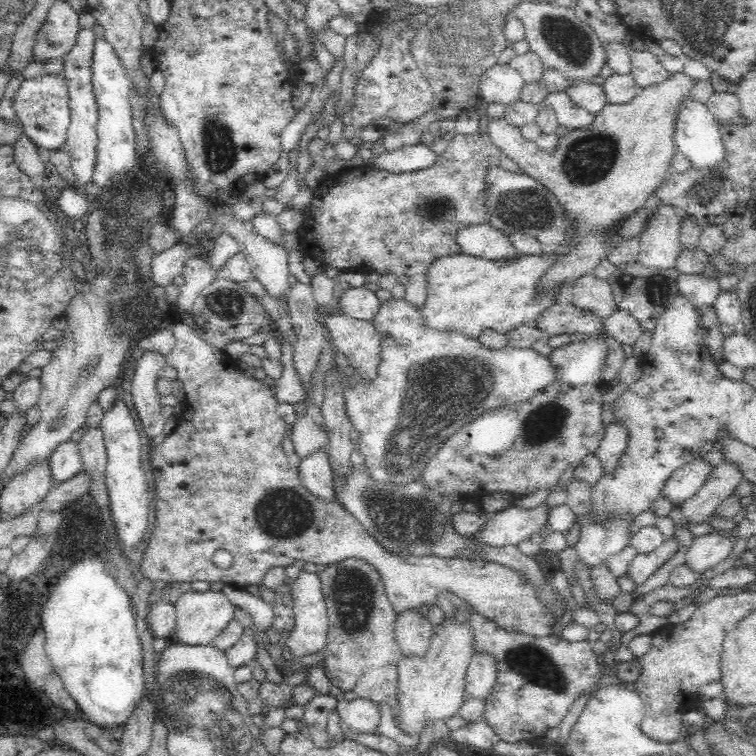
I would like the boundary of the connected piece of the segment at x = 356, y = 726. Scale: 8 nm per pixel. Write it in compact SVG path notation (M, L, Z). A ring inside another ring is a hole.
M339 697L336 711L345 728L366 734L377 733L381 714L371 700L357 697L346 701Z

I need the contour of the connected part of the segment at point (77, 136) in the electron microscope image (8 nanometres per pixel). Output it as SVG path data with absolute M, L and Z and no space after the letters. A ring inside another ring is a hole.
M81 27L78 31L76 44L68 54L63 56L64 72L69 92L71 121L67 128L66 141L59 148L70 153L71 169L76 177L76 184L78 184L78 186L84 186L85 184L88 184L88 182L92 182L96 164L96 154L98 152L98 107L93 91L91 71L92 55L96 39L92 29Z

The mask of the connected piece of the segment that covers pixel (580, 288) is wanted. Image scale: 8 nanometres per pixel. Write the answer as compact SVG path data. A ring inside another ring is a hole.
M592 273L576 278L573 282L572 293L574 307L603 320L617 310L607 279L596 278Z

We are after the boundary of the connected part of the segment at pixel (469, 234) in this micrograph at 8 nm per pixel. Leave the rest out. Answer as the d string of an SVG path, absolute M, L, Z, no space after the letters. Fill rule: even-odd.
M489 222L456 230L454 243L460 247L460 253L488 260L512 260L519 254L510 239Z

